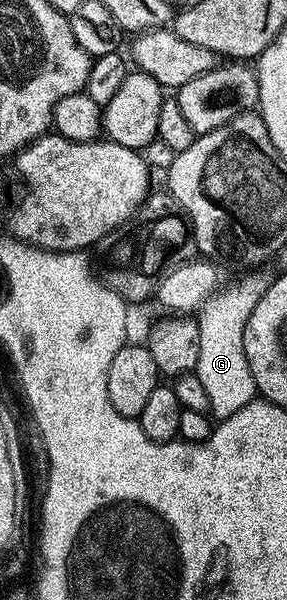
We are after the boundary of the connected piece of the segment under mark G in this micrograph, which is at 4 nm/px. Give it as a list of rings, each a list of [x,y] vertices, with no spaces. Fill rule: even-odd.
[[[253,274],[235,286],[214,293],[199,311],[196,319],[199,328],[199,360],[195,373],[199,384],[203,384],[203,389],[207,392],[214,419],[235,416],[239,408],[247,408],[247,404],[258,397],[255,376],[251,376],[251,364],[247,364],[243,336],[247,320],[251,320],[251,312],[255,312],[255,304],[259,304],[259,300],[267,292],[270,281],[270,275]]]

